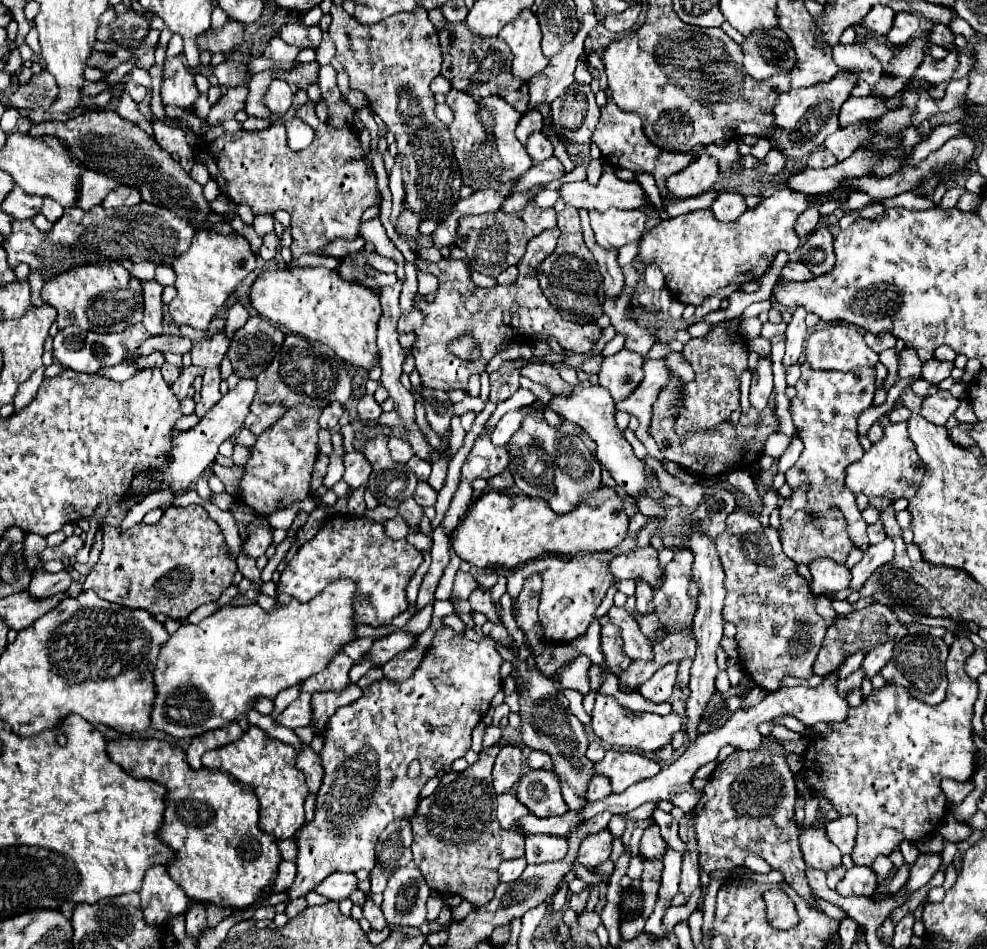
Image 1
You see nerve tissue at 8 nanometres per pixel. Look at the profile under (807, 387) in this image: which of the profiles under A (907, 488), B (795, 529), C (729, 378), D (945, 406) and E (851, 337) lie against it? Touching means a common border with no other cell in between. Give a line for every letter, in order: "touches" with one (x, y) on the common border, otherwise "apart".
A: touches (846, 474)
B: touches (825, 511)
C: apart
D: apart
E: touches (835, 369)

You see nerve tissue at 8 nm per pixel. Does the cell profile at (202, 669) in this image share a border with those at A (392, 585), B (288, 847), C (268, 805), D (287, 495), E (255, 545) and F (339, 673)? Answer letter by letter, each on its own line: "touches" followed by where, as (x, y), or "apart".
A: touches (330, 584)
B: apart
C: touches (214, 729)
D: apart
E: apart
F: touches (323, 668)

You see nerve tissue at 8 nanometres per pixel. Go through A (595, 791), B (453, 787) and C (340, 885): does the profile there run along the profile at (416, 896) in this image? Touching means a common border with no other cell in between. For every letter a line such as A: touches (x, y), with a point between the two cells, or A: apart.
A: apart
B: touches (422, 875)
C: apart

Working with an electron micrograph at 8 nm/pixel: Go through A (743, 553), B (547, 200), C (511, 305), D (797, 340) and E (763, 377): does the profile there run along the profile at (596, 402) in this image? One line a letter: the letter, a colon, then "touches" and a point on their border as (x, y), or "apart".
A: apart
B: apart
C: apart
D: apart
E: apart

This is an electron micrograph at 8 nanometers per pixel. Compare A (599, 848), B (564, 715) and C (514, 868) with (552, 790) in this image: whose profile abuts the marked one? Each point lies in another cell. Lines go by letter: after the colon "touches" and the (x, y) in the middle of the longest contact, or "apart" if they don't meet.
A: apart
B: touches (560, 789)
C: apart

